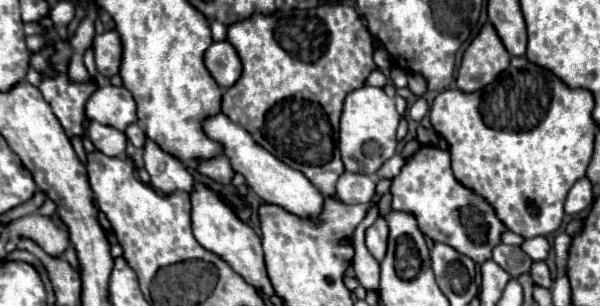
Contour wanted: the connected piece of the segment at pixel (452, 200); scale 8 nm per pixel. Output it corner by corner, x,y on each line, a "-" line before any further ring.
421,146
413,156
409,156
399,176
391,180
389,192
393,196
393,210
413,214
427,238
449,244
451,248
469,256
475,264
483,264
491,258
491,250
501,242
501,232
507,230
495,216
495,210
483,198
455,180
449,152
441,148

